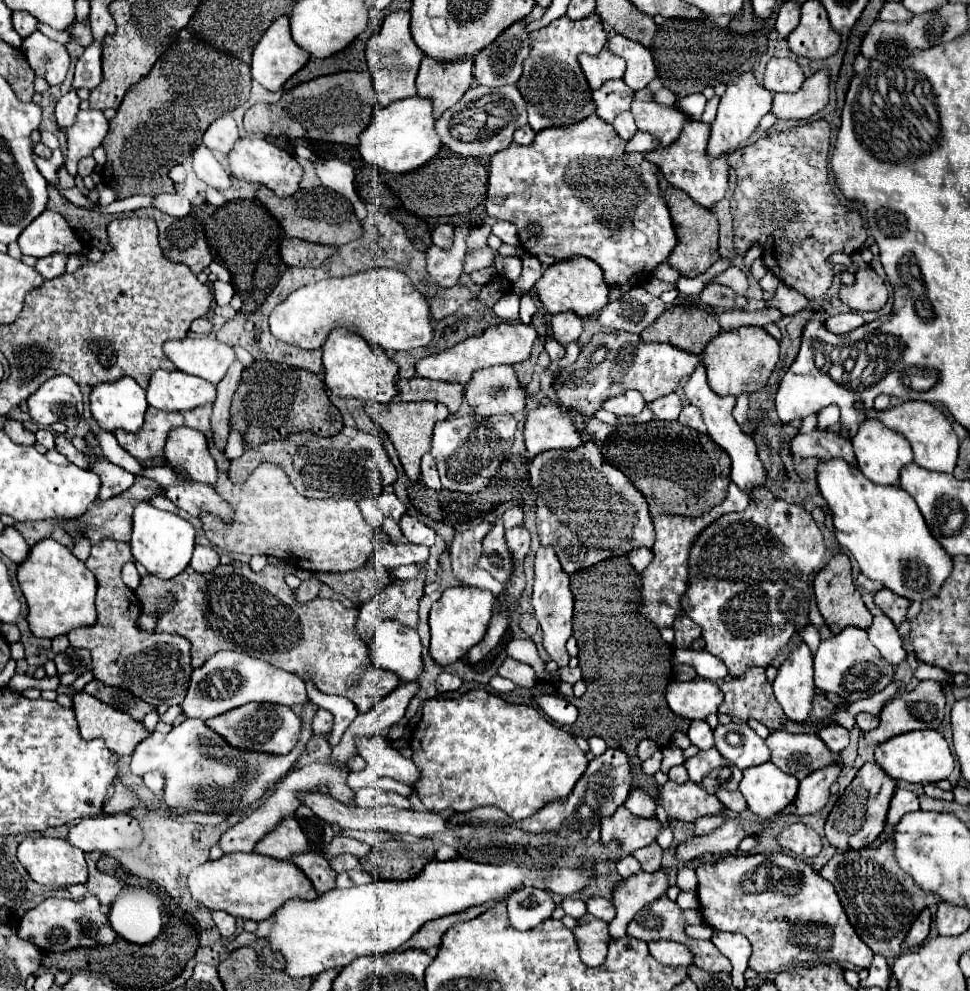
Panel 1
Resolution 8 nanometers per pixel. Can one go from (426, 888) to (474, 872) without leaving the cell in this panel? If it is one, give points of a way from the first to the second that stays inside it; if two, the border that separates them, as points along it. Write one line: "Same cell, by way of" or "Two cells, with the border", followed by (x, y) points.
Same cell, by way of (450, 883)

